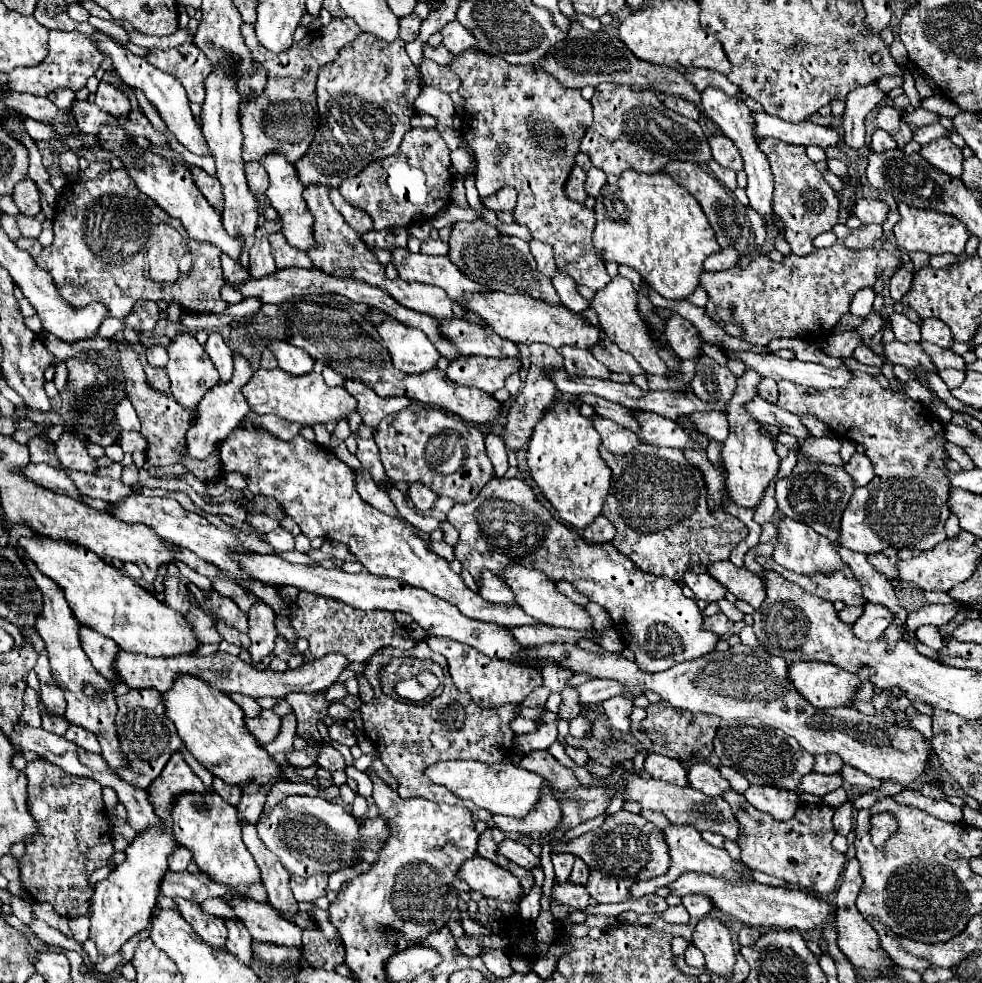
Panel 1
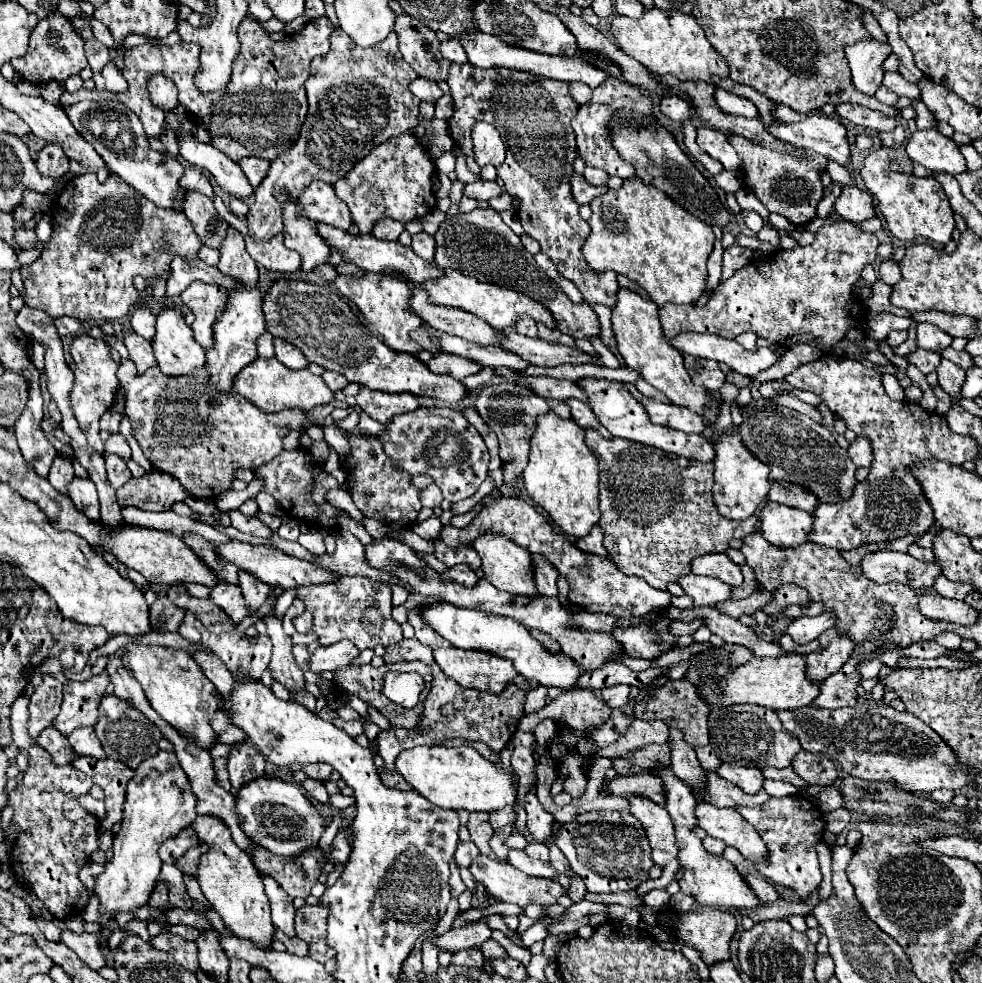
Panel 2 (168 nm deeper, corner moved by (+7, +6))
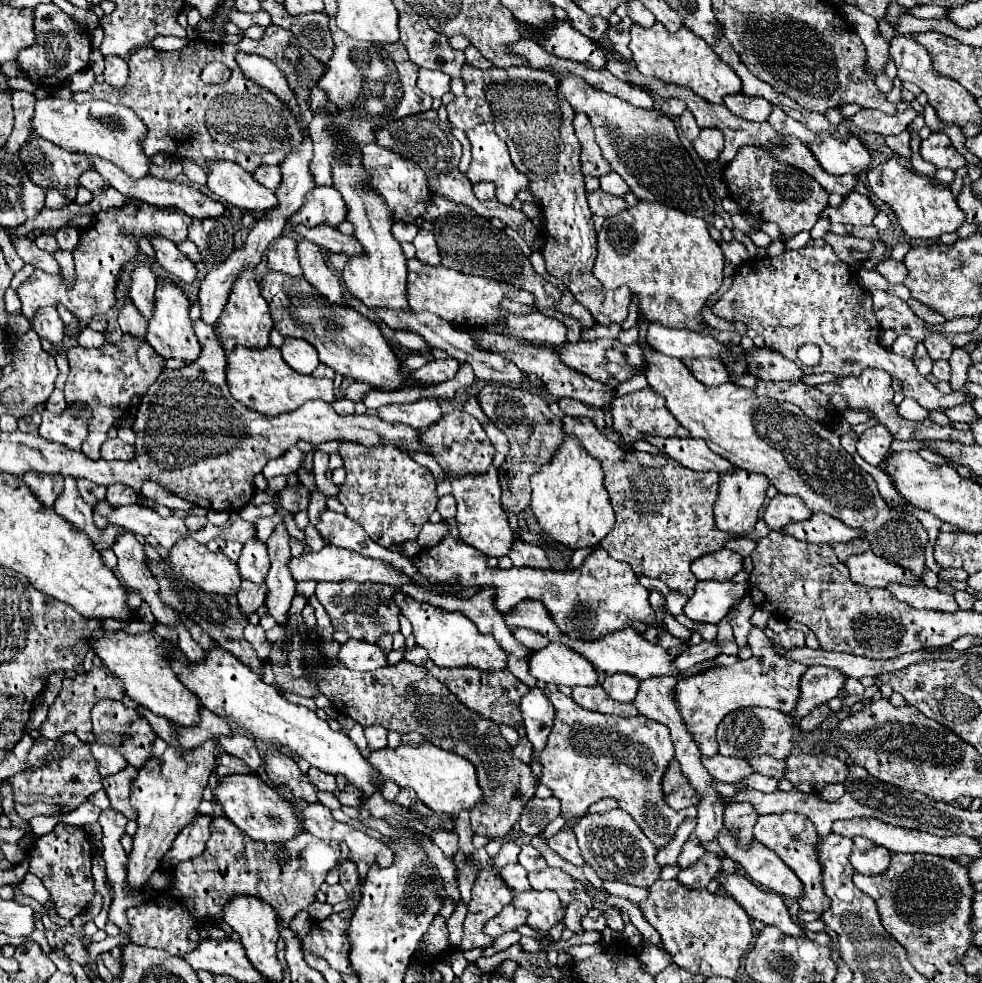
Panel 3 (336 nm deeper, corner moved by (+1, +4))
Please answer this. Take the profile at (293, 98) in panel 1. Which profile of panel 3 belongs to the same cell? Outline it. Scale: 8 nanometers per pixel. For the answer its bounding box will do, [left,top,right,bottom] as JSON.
[88,24,326,172]

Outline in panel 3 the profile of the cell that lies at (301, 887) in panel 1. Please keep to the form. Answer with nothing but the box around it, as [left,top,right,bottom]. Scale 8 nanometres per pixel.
[128,818,340,957]

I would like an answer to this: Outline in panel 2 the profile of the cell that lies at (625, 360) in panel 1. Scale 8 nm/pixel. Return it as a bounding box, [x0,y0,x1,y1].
[434,208,600,340]

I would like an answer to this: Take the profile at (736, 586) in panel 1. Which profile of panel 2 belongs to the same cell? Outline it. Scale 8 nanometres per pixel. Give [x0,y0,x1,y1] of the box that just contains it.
[692,554,742,586]

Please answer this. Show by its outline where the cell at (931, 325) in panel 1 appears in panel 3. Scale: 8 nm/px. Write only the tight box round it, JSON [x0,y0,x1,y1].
[924,334,954,360]

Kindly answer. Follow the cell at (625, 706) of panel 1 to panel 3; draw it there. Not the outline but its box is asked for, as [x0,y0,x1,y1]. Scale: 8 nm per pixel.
[602,674,640,702]

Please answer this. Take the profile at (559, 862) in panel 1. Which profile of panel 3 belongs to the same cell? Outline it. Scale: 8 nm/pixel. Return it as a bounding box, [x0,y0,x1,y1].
[518,844,548,872]

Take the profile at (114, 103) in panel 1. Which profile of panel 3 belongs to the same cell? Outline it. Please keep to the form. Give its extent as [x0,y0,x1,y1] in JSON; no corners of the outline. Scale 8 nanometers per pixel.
[104,56,128,86]

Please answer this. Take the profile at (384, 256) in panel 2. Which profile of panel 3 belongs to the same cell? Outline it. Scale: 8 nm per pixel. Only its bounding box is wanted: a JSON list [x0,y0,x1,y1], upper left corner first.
[294,224,362,258]

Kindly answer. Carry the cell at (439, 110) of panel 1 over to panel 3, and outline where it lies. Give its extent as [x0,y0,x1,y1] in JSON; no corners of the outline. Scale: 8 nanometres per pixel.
[418,70,450,98]

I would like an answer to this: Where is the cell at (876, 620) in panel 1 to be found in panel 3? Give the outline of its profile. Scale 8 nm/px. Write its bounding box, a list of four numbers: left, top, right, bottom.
[790,666,844,722]

